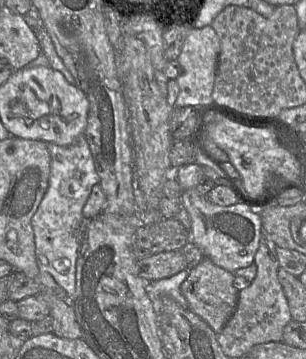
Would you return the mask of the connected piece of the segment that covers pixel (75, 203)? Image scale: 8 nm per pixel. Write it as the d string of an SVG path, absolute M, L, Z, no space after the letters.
M85 135L69 146L46 143L51 156L48 188L31 219L34 232L36 261L40 271L48 272L62 287L67 297L75 293L76 261L85 234L83 207L92 187L100 183Z

